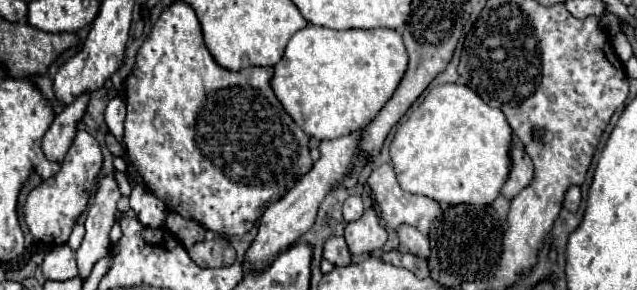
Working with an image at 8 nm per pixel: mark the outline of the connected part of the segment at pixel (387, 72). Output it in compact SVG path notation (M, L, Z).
M307 24L287 44L283 58L273 66L271 88L297 126L317 140L335 140L351 130L367 126L387 104L407 70L407 52L397 30L331 30Z

